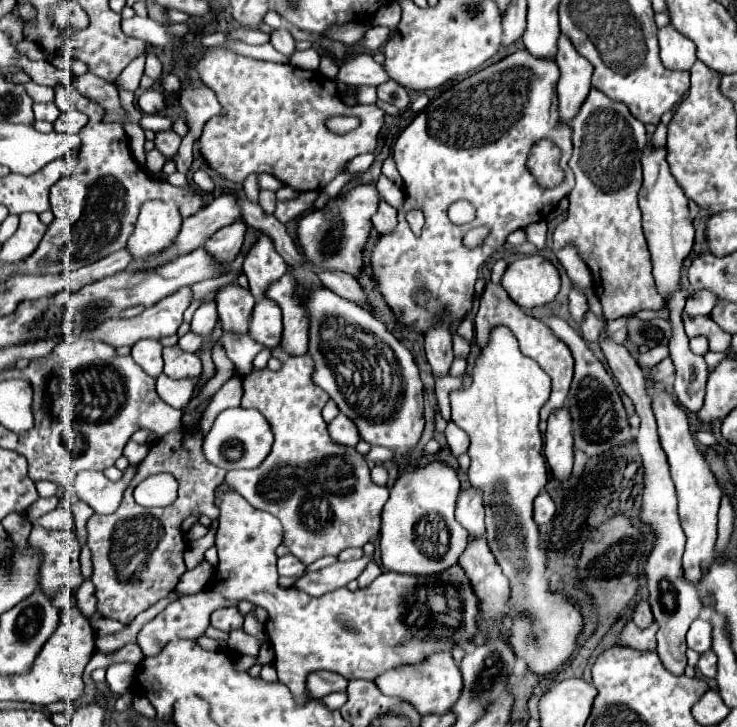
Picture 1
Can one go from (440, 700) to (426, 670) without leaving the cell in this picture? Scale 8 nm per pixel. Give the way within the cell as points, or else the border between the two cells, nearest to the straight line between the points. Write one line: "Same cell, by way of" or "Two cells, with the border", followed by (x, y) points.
Same cell, by way of (443, 695), (440, 677)

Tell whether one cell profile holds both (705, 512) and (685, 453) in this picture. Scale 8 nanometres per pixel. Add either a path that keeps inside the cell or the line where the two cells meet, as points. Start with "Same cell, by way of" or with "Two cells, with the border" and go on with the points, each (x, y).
Same cell, by way of (684, 484)

